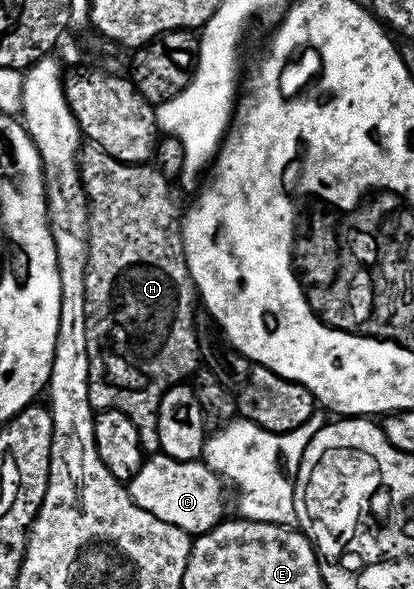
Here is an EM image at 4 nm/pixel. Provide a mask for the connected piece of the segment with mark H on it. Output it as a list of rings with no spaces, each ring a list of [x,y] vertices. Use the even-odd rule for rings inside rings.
[[[85,142],[80,148],[80,179],[84,182],[84,192],[88,194],[88,206],[90,214],[88,217],[88,264],[86,265],[86,277],[84,278],[84,293],[82,302],[88,306],[88,319],[86,319],[88,341],[88,350],[86,356],[89,359],[89,404],[97,412],[115,409],[117,411],[125,411],[129,417],[135,421],[136,428],[140,430],[140,444],[144,447],[145,452],[156,453],[161,450],[160,432],[158,430],[158,404],[161,402],[162,396],[169,386],[177,382],[179,375],[191,377],[198,366],[202,363],[200,358],[200,339],[196,336],[196,307],[198,311],[198,292],[194,282],[193,272],[190,270],[188,260],[184,257],[184,236],[182,234],[182,210],[180,211],[180,203],[172,196],[173,184],[163,175],[161,171],[157,171],[152,165],[137,165],[134,163],[123,163],[114,157],[110,157],[110,153],[97,145],[97,143]],[[112,347],[117,347],[124,355],[132,358],[132,367],[136,371],[140,371],[145,367],[148,371],[157,371],[160,376],[157,379],[148,379],[141,387],[119,387],[116,379],[112,375],[106,375],[108,367],[108,358],[112,355]]]

